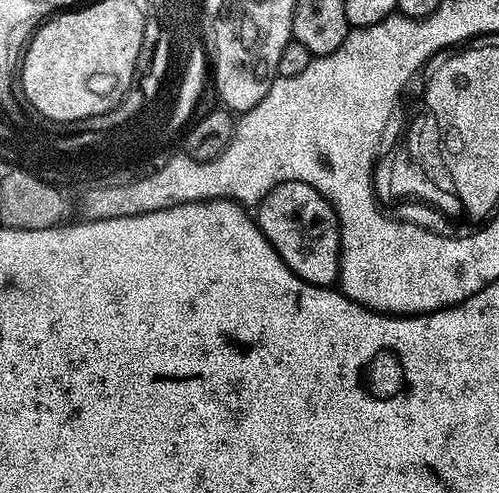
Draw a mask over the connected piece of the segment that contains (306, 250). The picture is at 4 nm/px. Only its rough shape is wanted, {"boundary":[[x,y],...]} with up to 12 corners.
{"boundary":[[285,179],[255,208],[298,278],[332,287],[340,222],[318,189]]}

